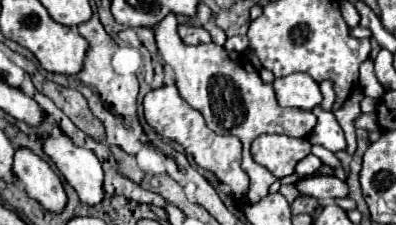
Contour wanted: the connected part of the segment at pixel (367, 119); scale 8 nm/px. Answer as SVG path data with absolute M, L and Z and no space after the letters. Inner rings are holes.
M362 114L362 116L356 120L356 128L366 128L366 130L376 130L376 132L380 132L378 116L376 116L376 114Z

